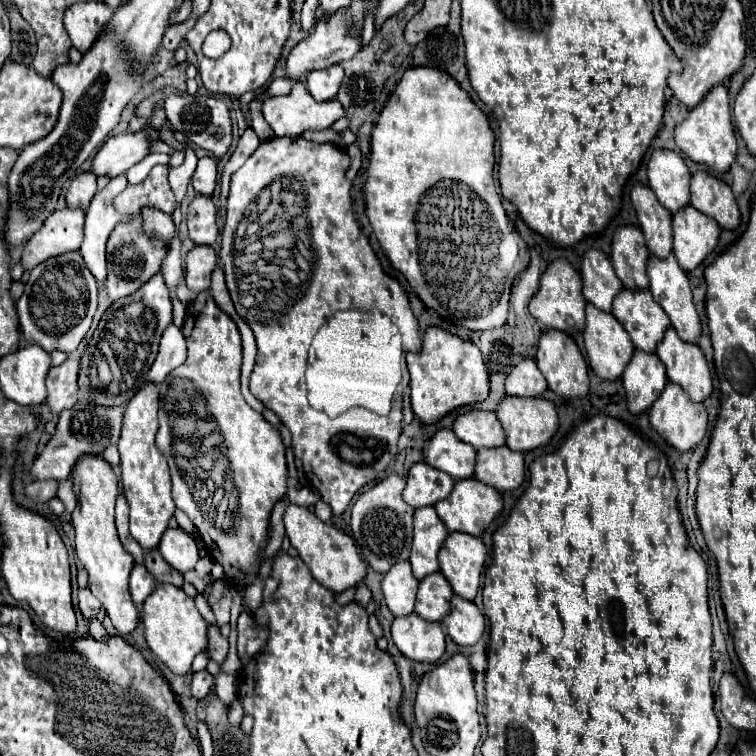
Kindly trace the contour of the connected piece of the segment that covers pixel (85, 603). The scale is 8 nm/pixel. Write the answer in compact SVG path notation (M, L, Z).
M79 590L79 608L83 618L87 620L95 620L99 616L101 610L101 602L89 592L89 590Z

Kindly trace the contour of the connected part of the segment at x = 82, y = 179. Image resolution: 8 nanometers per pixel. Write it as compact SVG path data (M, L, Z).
M91 172L79 174L79 176L71 182L71 186L69 186L67 194L65 194L67 208L87 210L89 204L91 204L91 200L93 200L93 196L95 196L95 192L97 192L95 180L97 180L97 178L95 178Z

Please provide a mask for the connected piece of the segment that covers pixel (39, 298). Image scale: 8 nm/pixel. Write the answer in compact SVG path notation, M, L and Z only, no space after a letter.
M79 252L49 258L33 268L25 284L25 292L17 300L17 316L23 336L47 352L75 352L91 326L95 310L97 280L93 280L93 274L85 268Z

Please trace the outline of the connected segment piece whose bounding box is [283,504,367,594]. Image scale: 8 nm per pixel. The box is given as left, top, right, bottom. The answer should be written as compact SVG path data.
M297 504L287 506L287 510L283 514L283 522L285 522L285 532L291 540L291 546L299 552L299 558L309 568L311 576L317 582L321 582L325 588L339 594L339 592L359 584L365 578L367 564L361 560L361 556L355 548L355 542L349 534L341 532L339 528L335 528L329 522L319 520L311 510L297 506Z

